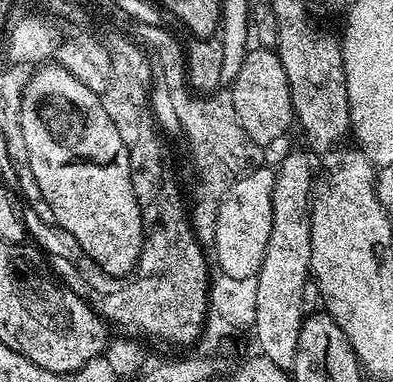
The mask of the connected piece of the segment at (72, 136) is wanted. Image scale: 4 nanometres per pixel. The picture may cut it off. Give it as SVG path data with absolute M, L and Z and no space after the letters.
M59 64L44 66L36 75L32 74L25 84L24 95L22 96L22 135L26 142L25 156L28 159L34 178L37 180L40 196L50 206L52 222L74 236L75 240L81 246L82 252L94 262L98 269L102 269L113 278L120 280L124 278L122 277L123 274L130 272L132 274L137 269L137 262L143 248L144 226L143 218L140 215L138 200L134 192L134 184L131 183L130 156L127 152L127 145L118 136L118 130L114 128L114 122L107 115L100 97L101 95L95 94L90 88L86 88L86 85L82 84L81 80L78 80L76 76L72 75L66 68Z

